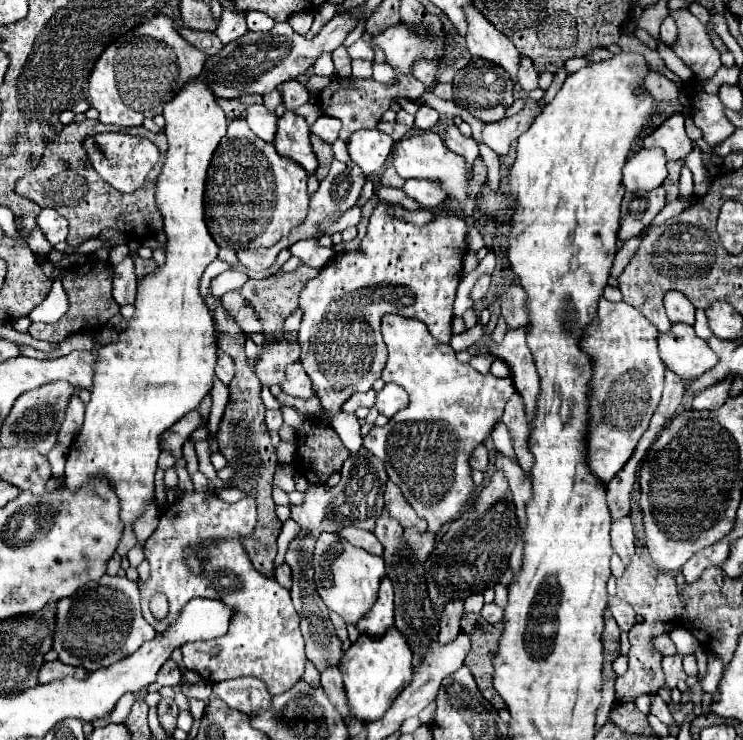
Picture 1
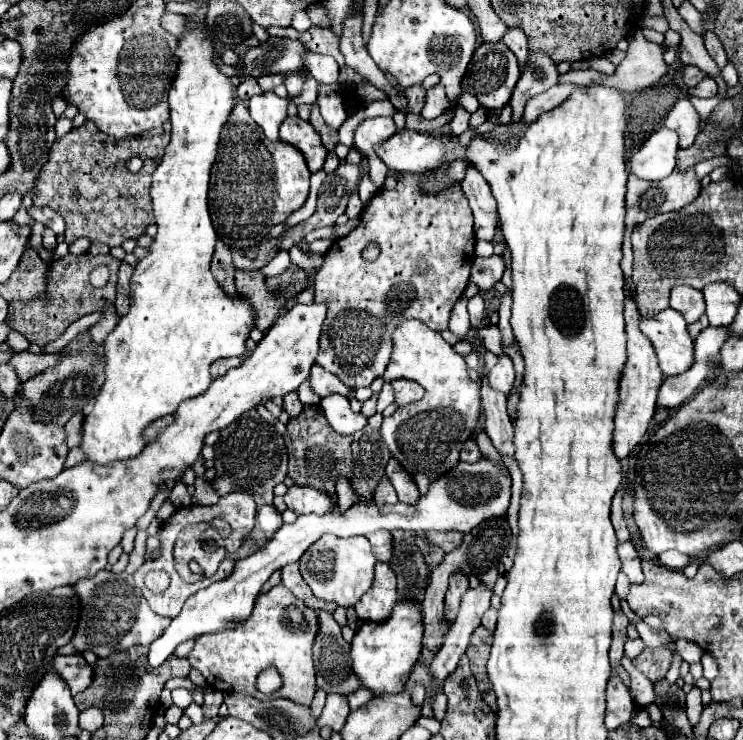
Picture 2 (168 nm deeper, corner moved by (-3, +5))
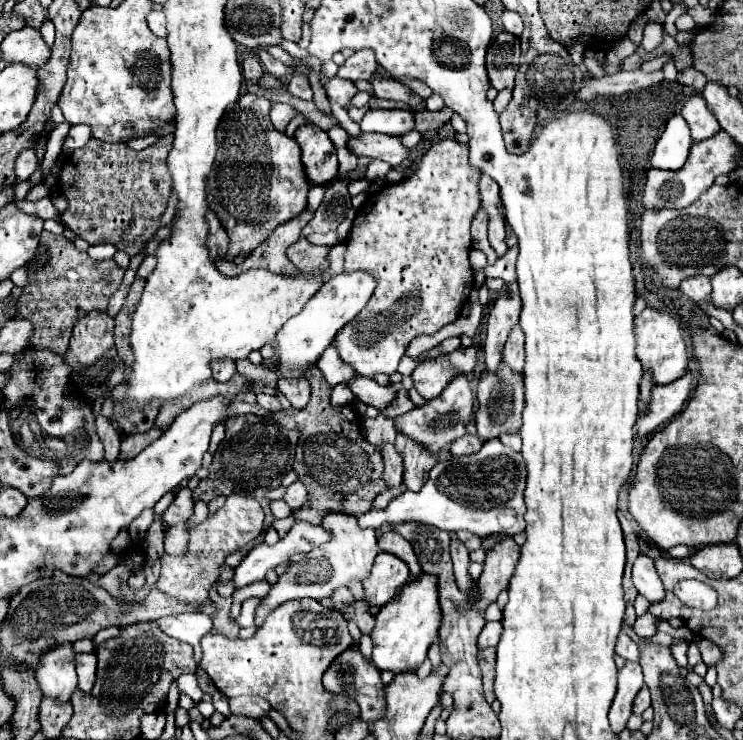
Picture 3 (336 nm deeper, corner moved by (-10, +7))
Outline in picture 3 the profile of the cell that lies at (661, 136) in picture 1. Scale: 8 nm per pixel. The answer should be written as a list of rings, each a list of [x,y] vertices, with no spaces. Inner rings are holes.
[[[693,95],[685,101],[683,109],[681,109],[681,117],[687,121],[689,129],[691,129],[691,139],[693,141],[703,141],[713,137],[721,125],[715,119],[715,115],[707,109],[705,99],[701,95]]]

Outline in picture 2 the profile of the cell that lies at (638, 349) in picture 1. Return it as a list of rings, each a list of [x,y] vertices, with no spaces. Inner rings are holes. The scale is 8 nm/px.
[[[626,299],[624,317],[626,317],[626,335],[628,335],[628,363],[624,367],[624,377],[622,377],[622,383],[620,383],[620,403],[618,403],[618,411],[616,411],[616,419],[614,419],[614,423],[616,423],[614,453],[616,453],[618,459],[628,457],[628,453],[638,445],[638,441],[648,431],[650,419],[656,413],[658,389],[660,389],[660,383],[664,381],[662,371],[658,367],[656,353],[652,349],[652,343],[638,329],[640,313],[638,313],[632,299]]]

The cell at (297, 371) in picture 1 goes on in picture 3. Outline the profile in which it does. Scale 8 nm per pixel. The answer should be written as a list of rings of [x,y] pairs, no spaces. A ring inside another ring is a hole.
[[[353,377],[349,381],[345,381],[351,389],[351,393],[361,399],[365,405],[373,405],[373,407],[379,407],[385,409],[393,399],[395,399],[395,389],[391,387],[381,387],[377,385],[375,381],[367,381],[363,377]]]

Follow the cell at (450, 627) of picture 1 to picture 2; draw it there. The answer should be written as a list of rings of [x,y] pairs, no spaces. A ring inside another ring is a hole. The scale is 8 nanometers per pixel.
[[[460,571],[456,575],[452,575],[448,591],[446,591],[446,599],[444,599],[448,615],[450,615],[450,621],[456,619],[456,613],[458,613],[458,607],[460,607],[460,597],[462,597],[462,593],[466,589],[468,589],[468,577],[460,575]]]

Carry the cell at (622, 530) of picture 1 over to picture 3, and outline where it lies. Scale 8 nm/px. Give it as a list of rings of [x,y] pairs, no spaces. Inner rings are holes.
[[[639,555],[633,565],[633,583],[635,589],[647,599],[647,601],[659,601],[663,599],[663,583],[655,571],[653,559],[647,555]]]

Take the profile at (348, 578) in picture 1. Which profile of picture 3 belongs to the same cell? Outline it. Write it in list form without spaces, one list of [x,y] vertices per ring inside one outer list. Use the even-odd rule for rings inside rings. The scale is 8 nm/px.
[[[335,513],[327,515],[321,525],[325,529],[331,529],[333,537],[327,543],[323,543],[323,545],[315,547],[313,551],[309,551],[307,555],[303,555],[299,561],[295,561],[291,565],[291,569],[287,573],[283,573],[275,585],[271,585],[271,591],[261,601],[261,605],[257,607],[257,613],[255,613],[257,627],[263,623],[263,619],[267,617],[267,613],[271,609],[275,609],[277,605],[281,605],[289,599],[301,599],[301,597],[323,599],[323,597],[331,597],[339,587],[347,587],[353,579],[363,581],[371,575],[373,561],[379,553],[375,531],[373,529],[359,529],[355,517],[335,515]]]

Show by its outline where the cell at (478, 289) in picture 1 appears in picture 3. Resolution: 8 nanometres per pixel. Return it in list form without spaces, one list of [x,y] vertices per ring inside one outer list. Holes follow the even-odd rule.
[[[511,247],[503,257],[499,257],[493,265],[487,265],[483,271],[485,271],[485,277],[499,277],[503,279],[505,283],[513,283],[517,281],[517,275],[515,275],[515,261],[517,261],[517,247]]]

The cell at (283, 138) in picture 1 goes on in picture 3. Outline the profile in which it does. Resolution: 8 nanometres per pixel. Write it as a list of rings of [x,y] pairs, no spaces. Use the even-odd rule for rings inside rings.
[[[305,123],[295,131],[295,141],[301,147],[307,179],[313,185],[327,185],[337,177],[339,163],[329,135],[313,123]]]

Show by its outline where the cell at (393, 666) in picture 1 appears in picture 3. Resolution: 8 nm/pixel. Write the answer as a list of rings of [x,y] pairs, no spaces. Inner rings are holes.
[[[421,575],[409,581],[391,605],[383,605],[375,615],[375,627],[371,631],[373,655],[371,661],[379,671],[415,671],[427,657],[429,645],[437,639],[437,629],[441,623],[441,609],[437,599],[437,581],[431,575]]]

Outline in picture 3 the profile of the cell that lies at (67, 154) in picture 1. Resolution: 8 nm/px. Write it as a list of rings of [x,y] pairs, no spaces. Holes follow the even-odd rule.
[[[163,135],[143,151],[133,151],[125,143],[101,143],[97,139],[89,139],[85,147],[75,149],[63,163],[59,177],[61,193],[69,203],[61,215],[62,223],[91,245],[113,243],[129,257],[137,255],[143,243],[155,235],[159,217],[167,209],[171,177],[165,161],[171,145],[173,135]],[[93,223],[95,233],[87,233]]]

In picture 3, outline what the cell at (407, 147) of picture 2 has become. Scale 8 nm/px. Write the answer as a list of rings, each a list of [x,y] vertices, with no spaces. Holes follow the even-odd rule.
[[[363,133],[359,139],[349,139],[349,149],[363,157],[383,159],[391,167],[399,167],[411,155],[411,149],[401,143],[401,137],[383,133]]]

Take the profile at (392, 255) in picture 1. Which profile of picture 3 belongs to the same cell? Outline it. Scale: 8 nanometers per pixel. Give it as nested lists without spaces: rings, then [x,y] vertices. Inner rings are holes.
[[[455,139],[437,141],[427,153],[415,159],[415,171],[411,177],[397,185],[385,185],[379,189],[379,193],[369,195],[365,207],[359,209],[345,241],[343,273],[363,271],[375,277],[377,287],[363,311],[351,319],[333,339],[333,347],[337,349],[339,357],[351,365],[357,375],[369,379],[379,373],[393,375],[413,337],[433,335],[443,325],[453,323],[461,315],[461,309],[473,289],[473,269],[469,265],[469,227],[481,207],[477,187],[479,177],[481,173],[469,167],[467,145],[461,145]]]

